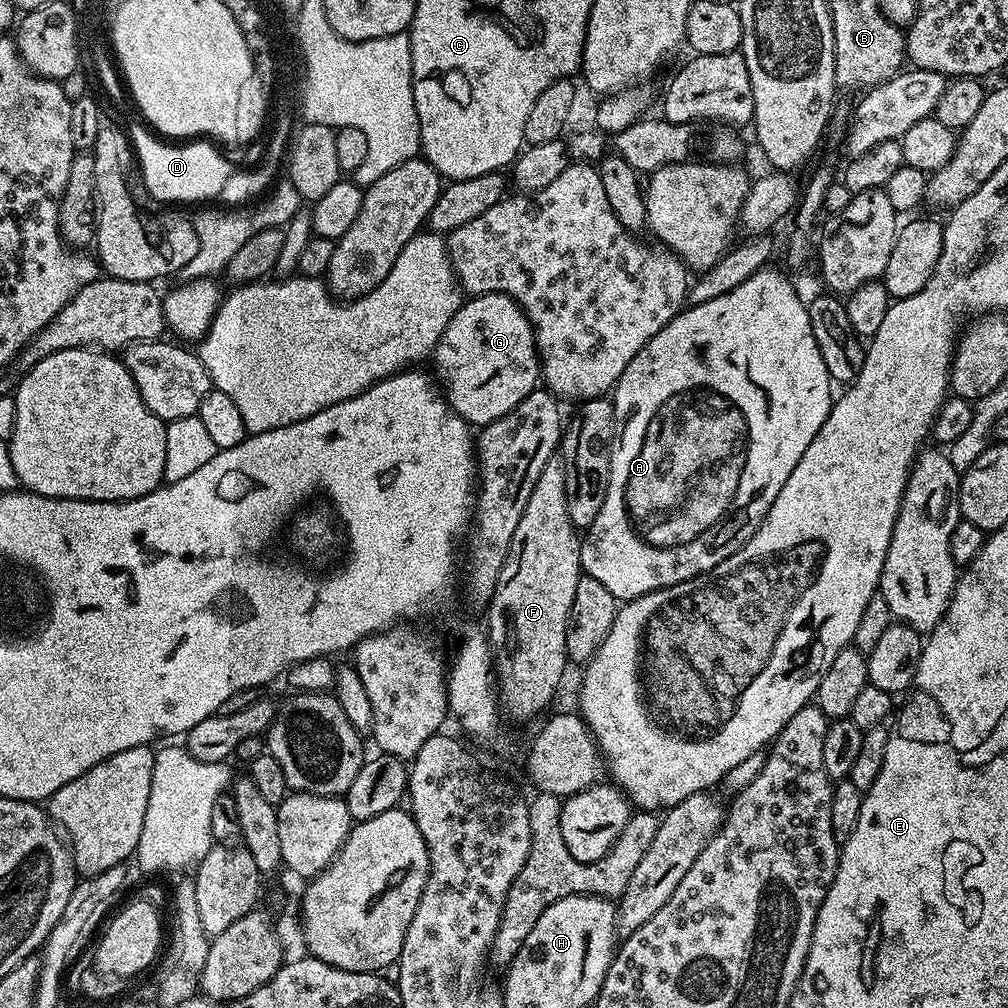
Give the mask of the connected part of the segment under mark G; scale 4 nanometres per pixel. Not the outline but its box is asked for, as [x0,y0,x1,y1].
[430,292,542,426]

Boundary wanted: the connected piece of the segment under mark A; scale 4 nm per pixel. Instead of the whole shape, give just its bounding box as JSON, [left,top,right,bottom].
[580,266,834,602]

